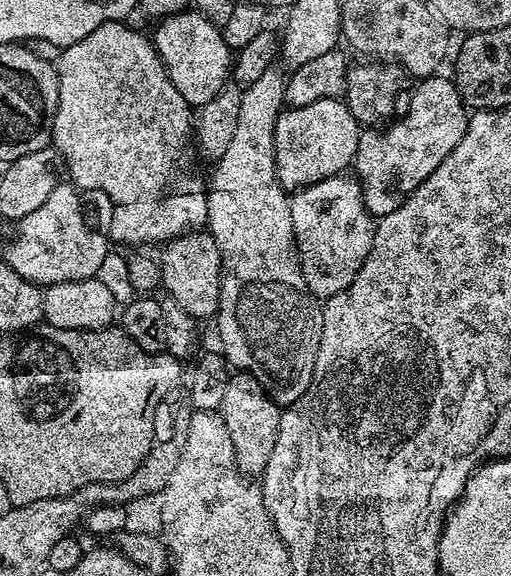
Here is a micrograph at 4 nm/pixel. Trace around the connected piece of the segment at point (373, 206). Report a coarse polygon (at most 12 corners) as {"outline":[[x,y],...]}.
{"outline":[[428,76],[407,111],[360,133],[353,174],[376,219],[449,156],[469,117]]}

